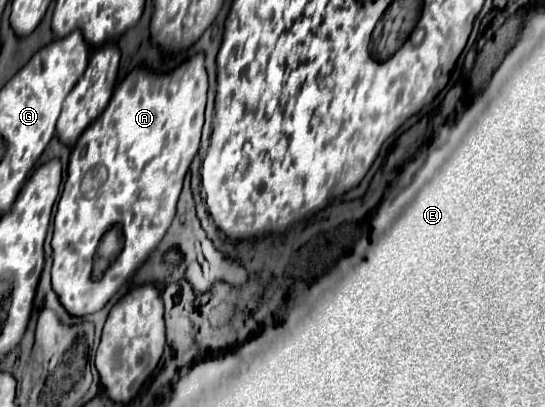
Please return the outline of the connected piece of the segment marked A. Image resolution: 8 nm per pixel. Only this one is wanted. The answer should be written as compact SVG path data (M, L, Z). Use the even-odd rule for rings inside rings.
M203 52L191 56L189 60L185 60L183 64L179 64L177 68L173 68L173 70L167 72L167 74L162 74L160 68L159 73L157 73L145 66L138 66L129 72L119 84L116 78L113 96L111 96L109 100L109 106L103 110L103 114L101 114L95 122L91 122L91 124L87 126L87 130L79 136L79 140L77 140L75 146L71 148L71 158L69 158L69 168L67 168L67 176L69 176L69 178L65 180L65 186L63 186L63 192L61 192L61 198L59 198L59 204L57 204L57 214L55 214L55 220L53 220L55 230L53 230L53 240L51 240L51 246L53 246L53 268L51 268L53 290L55 290L55 294L59 296L61 304L65 306L65 310L67 310L69 314L73 314L73 316L83 316L83 314L91 314L91 312L101 310L101 308L107 304L107 300L109 300L109 298L121 288L121 284L129 278L129 274L133 274L133 272L137 270L137 266L141 266L143 260L145 260L145 258L153 252L153 248L161 242L163 234L167 232L167 228L169 228L169 224L171 224L171 220L173 220L173 216L175 216L175 204L177 204L177 198L179 198L179 192L181 192L181 186L183 186L183 178L185 178L185 174L187 174L187 170L189 170L189 164L191 164L191 160L193 160L193 156L197 154L197 148L199 148L201 128L203 128L203 112L205 112L207 102L207 92L208 75L205 68L205 54L203 54ZM99 166L105 166L105 170L107 170L107 180L101 182L101 186L99 186L99 194L97 194L99 198L83 198L81 180L83 180L83 176L85 176L89 170L93 170L93 174L95 174ZM115 222L121 222L121 226L123 226L123 238L125 238L123 250L121 250L121 254L113 260L113 264L107 268L107 272L105 272L101 278L93 280L93 278L91 278L91 266L93 266L93 254L95 254L97 242L101 240L101 236L103 236Z

